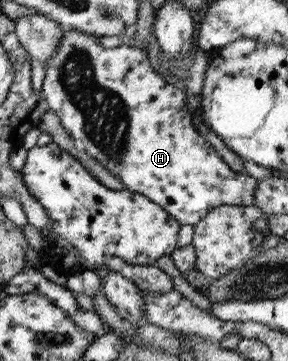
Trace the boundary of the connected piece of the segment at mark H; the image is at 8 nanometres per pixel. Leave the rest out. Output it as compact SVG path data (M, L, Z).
M73 28L63 29L63 36L57 42L53 56L47 60L45 73L42 81L42 97L46 107L59 118L61 125L67 130L67 133L77 141L80 148L103 166L109 173L113 174L120 182L125 184L125 189L133 193L144 195L149 201L156 203L163 208L172 218L177 220L180 225L193 225L201 220L203 216L218 205L238 205L249 206L253 203L253 192L257 187L257 180L245 175L238 174L223 162L221 156L213 149L210 143L197 133L195 126L191 124L192 109L187 106L186 93L183 89L168 84L157 75L149 66L148 57L145 51L141 51L131 45L123 44L119 47L104 48L97 42L97 35L89 32L75 30Z

